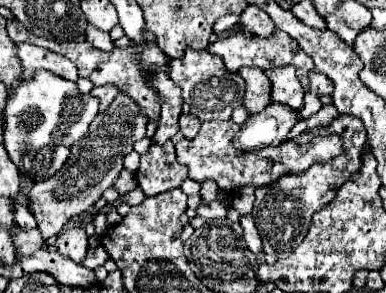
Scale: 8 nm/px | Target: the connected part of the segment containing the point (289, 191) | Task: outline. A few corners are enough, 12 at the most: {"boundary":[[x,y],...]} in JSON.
{"boundary":[[339,115],[315,135],[345,155],[255,191],[263,251],[291,255],[311,217],[361,167],[365,127]]}

